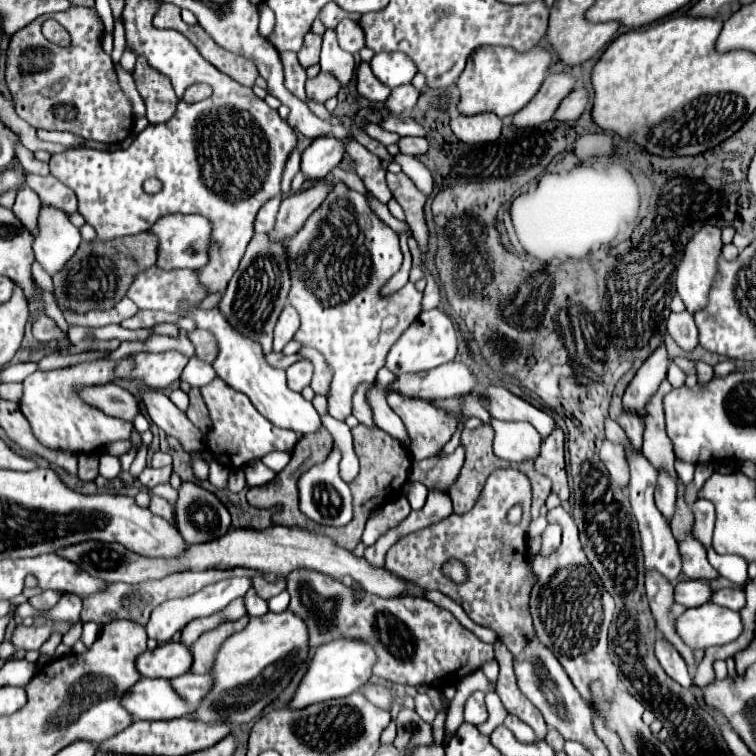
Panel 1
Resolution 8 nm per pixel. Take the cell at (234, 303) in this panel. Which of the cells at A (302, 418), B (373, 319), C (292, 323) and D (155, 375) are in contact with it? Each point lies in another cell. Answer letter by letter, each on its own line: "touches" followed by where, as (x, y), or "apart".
A: touches (239, 332)
B: touches (288, 271)
C: touches (277, 320)
D: apart

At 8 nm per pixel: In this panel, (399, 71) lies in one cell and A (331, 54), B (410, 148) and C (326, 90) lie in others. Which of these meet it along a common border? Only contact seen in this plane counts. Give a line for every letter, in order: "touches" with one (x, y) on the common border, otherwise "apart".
A: apart
B: apart
C: apart

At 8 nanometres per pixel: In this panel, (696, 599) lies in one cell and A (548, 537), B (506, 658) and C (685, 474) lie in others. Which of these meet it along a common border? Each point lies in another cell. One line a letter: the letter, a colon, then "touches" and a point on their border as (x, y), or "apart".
A: apart
B: apart
C: apart

